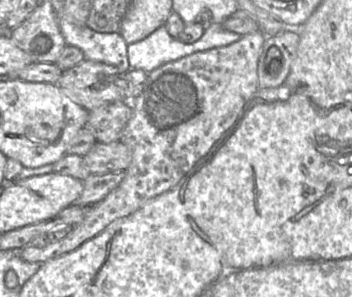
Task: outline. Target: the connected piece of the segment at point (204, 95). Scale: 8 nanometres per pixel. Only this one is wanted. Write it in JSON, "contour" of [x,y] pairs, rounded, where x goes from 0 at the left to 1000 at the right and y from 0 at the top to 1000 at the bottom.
{"contour":[[[733,101],[653,152],[548,178],[426,242],[409,306],[372,340],[375,391],[344,465],[372,508],[372,545],[338,623],[287,677],[250,697],[239,734],[207,764],[196,791],[156,818],[139,815],[128,832],[68,828],[57,848],[60,872],[125,886],[196,852],[278,791],[327,741],[366,727],[432,667],[494,630],[670,414],[696,350],[736,303],[730,232],[753,135],[750,111]]]}

